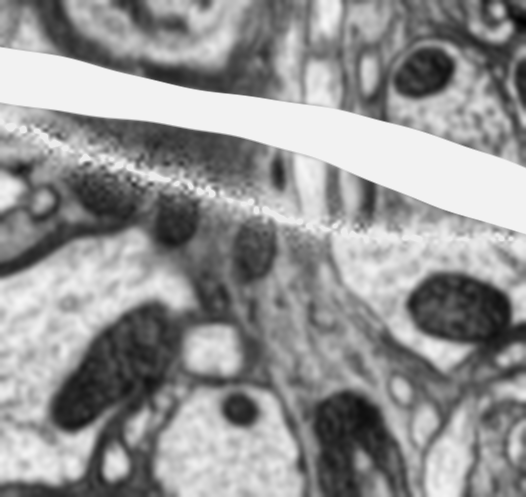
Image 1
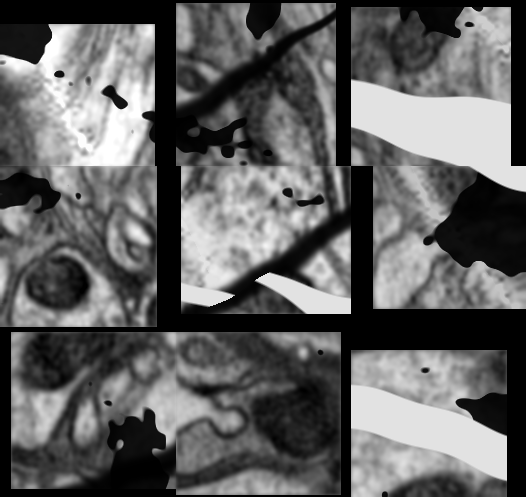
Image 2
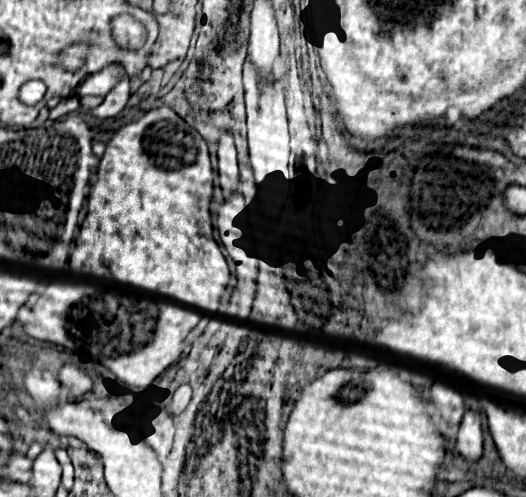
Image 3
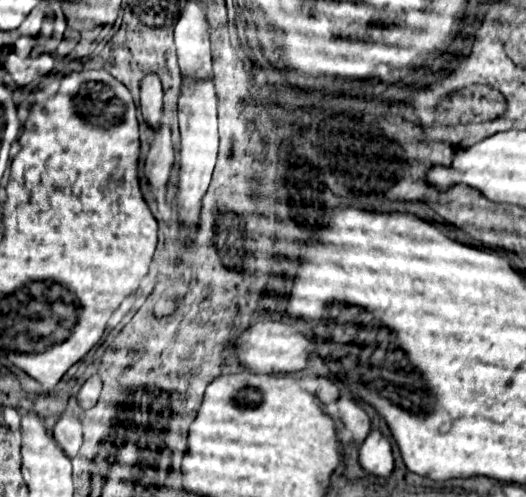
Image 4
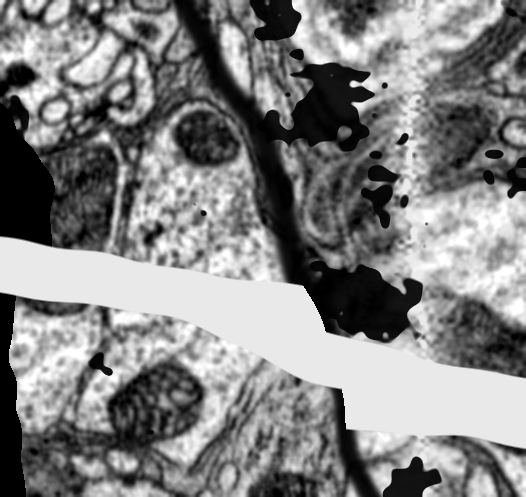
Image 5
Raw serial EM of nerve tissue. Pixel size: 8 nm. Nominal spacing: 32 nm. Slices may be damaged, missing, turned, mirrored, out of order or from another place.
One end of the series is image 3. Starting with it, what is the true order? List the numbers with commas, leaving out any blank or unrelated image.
3, 2, 5, 1, 4

